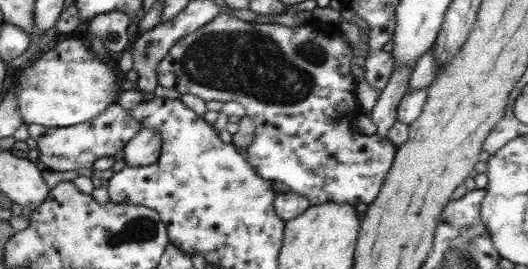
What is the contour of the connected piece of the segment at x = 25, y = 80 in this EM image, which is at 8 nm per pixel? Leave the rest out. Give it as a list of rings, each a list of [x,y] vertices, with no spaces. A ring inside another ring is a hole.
[[[79,37],[53,42],[17,76],[17,111],[24,124],[51,128],[77,125],[95,118],[105,106],[116,102],[122,91],[117,79],[115,71],[107,66],[107,59],[94,53]]]

